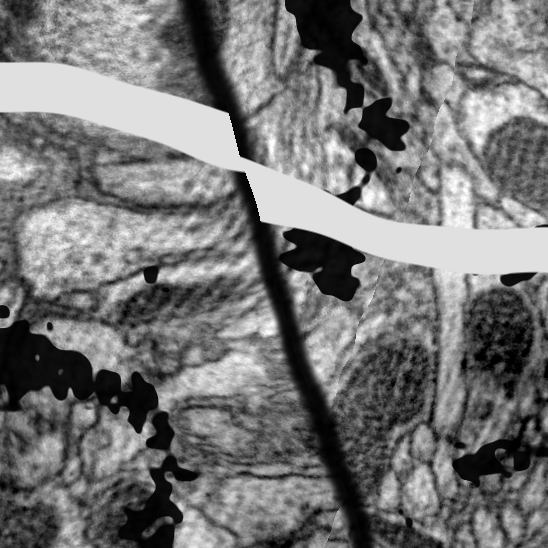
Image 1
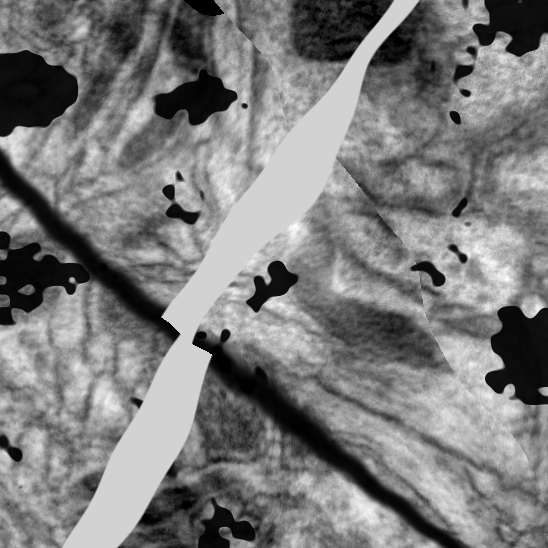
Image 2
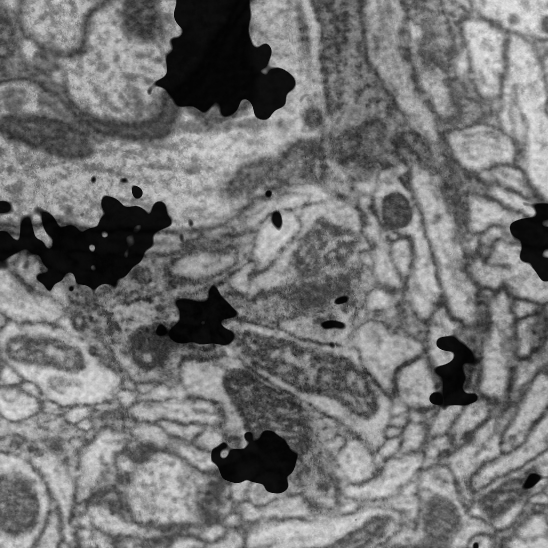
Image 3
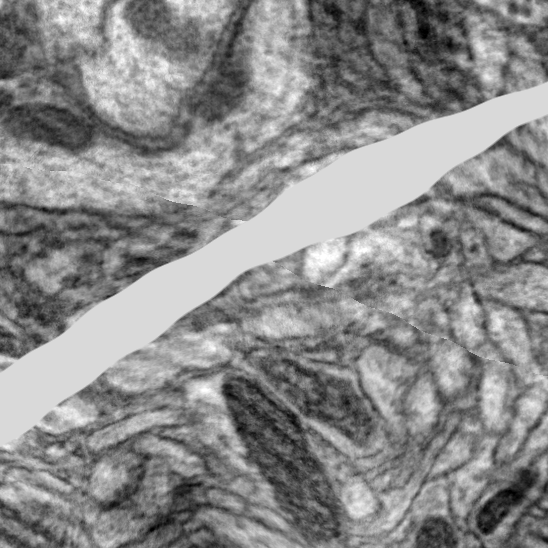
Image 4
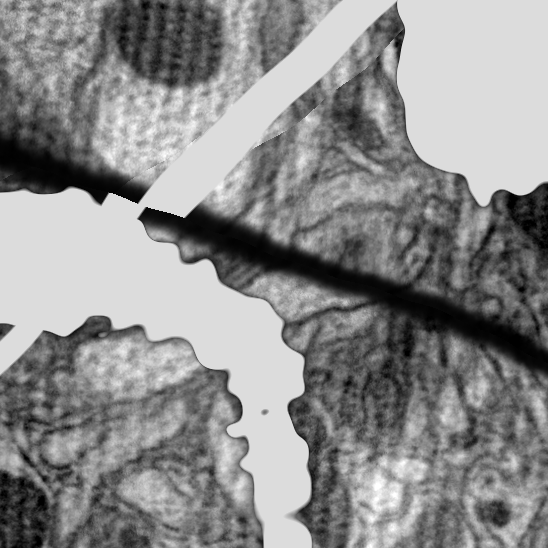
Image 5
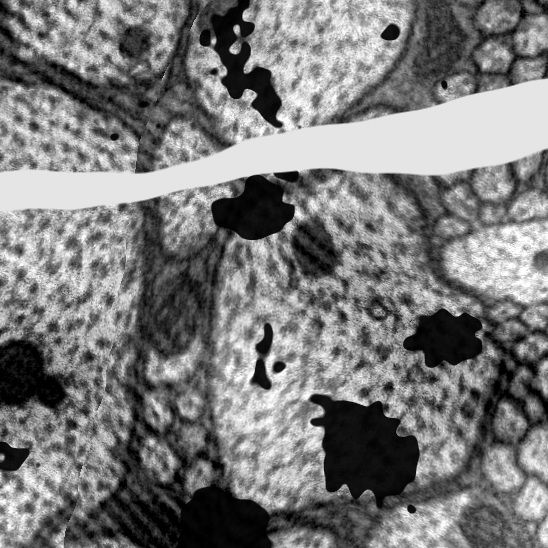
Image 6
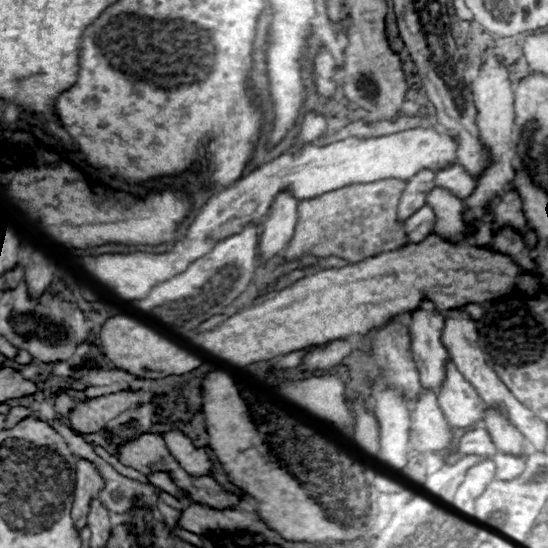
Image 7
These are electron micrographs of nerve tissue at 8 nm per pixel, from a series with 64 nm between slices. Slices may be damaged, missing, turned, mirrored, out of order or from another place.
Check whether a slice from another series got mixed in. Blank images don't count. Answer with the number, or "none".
6

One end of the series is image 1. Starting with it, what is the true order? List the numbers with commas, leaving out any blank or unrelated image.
1, 2, 5, 7, 4, 3

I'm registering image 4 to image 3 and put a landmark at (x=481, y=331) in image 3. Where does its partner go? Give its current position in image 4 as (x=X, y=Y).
(x=517, y=344)

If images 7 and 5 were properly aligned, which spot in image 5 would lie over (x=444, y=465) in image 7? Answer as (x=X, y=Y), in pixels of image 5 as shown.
(x=454, y=446)

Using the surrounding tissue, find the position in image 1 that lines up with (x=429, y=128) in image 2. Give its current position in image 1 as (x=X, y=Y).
(x=175, y=83)

